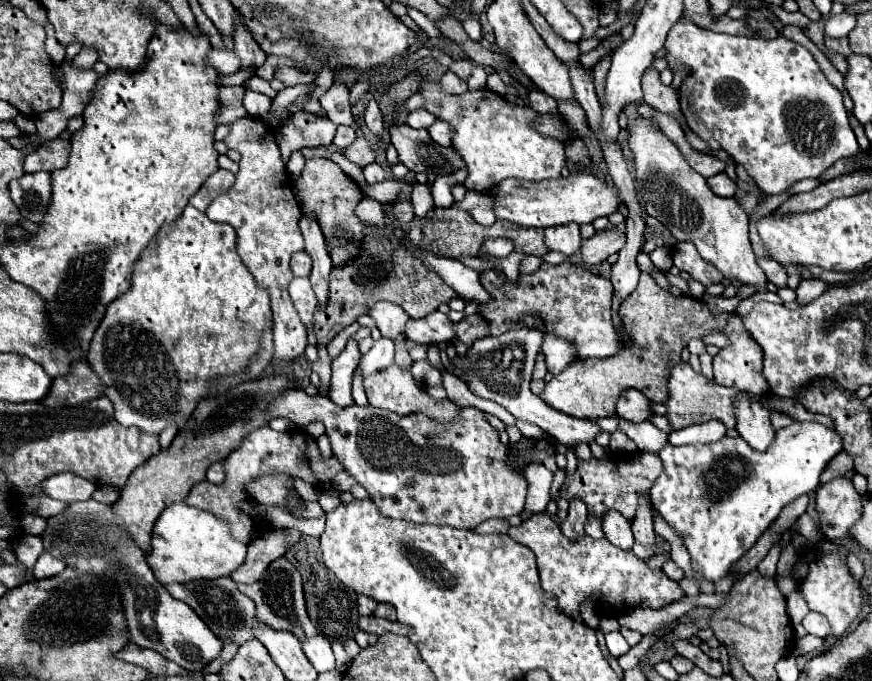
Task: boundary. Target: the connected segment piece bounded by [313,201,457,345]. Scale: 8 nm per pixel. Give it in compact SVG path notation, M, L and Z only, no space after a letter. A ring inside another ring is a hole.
M409 201L393 203L393 213L385 215L385 229L377 229L367 225L367 239L363 241L363 251L355 263L335 267L331 271L331 291L329 291L329 305L315 311L315 337L317 345L327 345L339 331L349 327L357 317L365 315L377 301L389 301L405 309L411 319L421 319L435 311L441 303L451 301L457 293L445 285L445 281L437 275L427 271L427 267L415 259L393 235L393 221L399 221L407 231L413 221L413 205Z

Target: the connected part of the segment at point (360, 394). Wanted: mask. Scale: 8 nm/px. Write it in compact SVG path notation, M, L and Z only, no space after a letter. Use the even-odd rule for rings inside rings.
M355 373L353 377L353 399L359 406L369 405L365 391L363 391L363 379L359 373Z

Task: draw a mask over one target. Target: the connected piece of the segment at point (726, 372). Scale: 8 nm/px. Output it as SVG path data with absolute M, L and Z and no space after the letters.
M731 315L729 317L725 335L733 343L727 349L721 349L713 357L713 375L715 375L715 381L719 385L733 387L737 391L745 391L745 393L753 393L753 395L765 395L765 393L769 393L769 385L763 379L763 355L761 355L761 347L755 343L755 339L751 339L751 335L743 327L743 321L741 321L739 315Z

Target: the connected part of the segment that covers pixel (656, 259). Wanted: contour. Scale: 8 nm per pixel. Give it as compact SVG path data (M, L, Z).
M657 245L657 249L655 249L649 257L651 257L651 261L655 263L655 267L659 267L659 269L663 269L663 271L669 271L671 265L673 265L671 255L669 255L667 247L663 247L663 245Z

